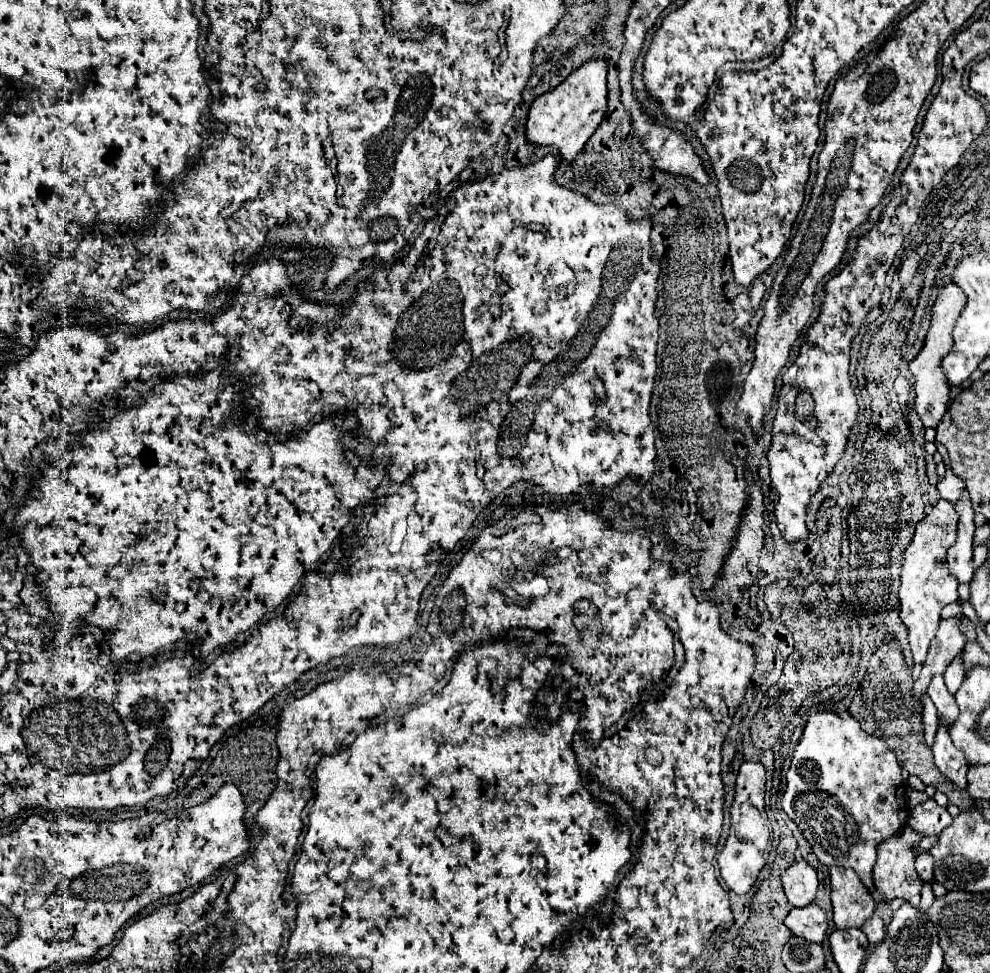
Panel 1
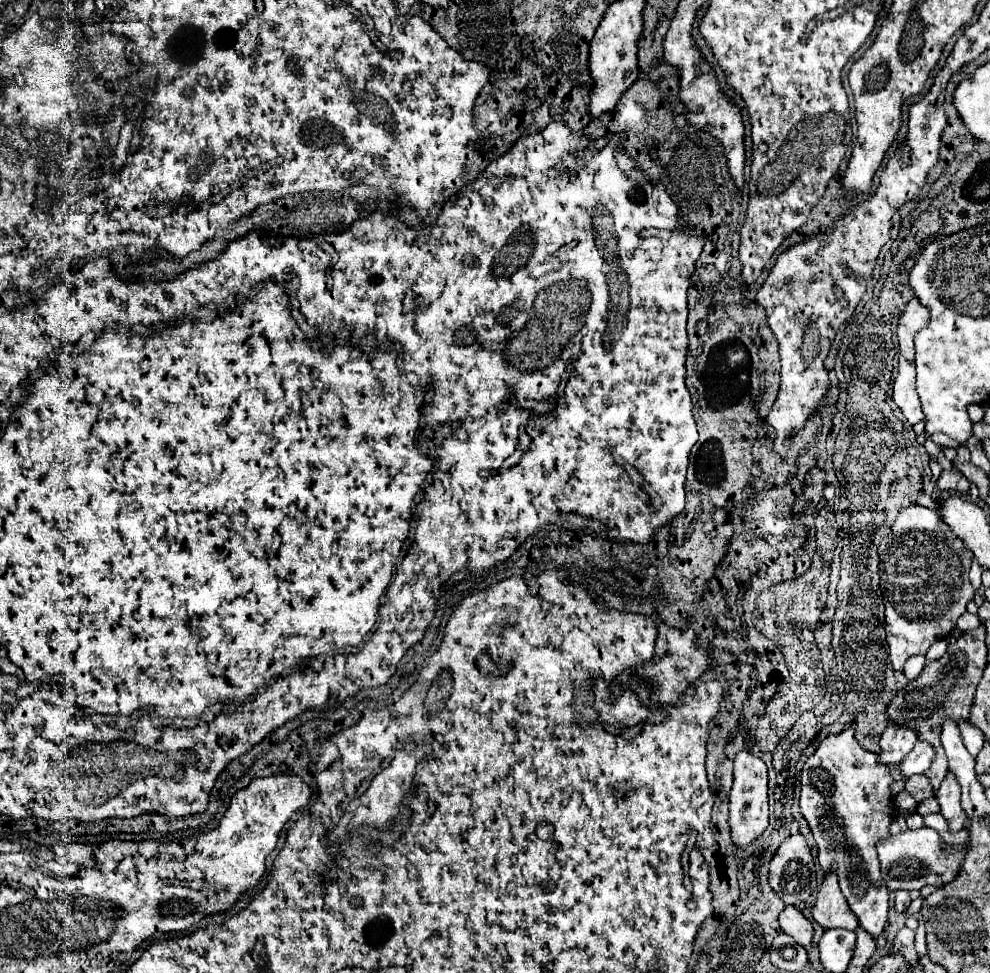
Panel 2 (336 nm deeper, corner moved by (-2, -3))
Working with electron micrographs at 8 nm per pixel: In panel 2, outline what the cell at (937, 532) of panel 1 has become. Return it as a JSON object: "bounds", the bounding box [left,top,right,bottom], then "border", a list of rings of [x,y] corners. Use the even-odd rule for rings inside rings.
{"bounds":[880,504,974,670],"border":[[[912,504],[900,510],[898,518],[888,530],[888,538],[880,542],[880,586],[884,602],[884,630],[888,642],[888,654],[894,670],[902,670],[904,662],[914,654],[926,654],[938,638],[948,638],[956,628],[956,620],[966,612],[966,604],[974,598],[974,586],[968,580],[972,552],[954,536],[954,532],[940,522],[936,510]],[[892,536],[892,538],[890,538]],[[896,540],[908,540],[928,544],[934,540],[934,552],[912,550]],[[898,574],[900,576],[898,576]],[[904,574],[904,576],[902,576]],[[915,575],[915,576],[912,576]],[[942,612],[942,618],[934,618]],[[928,616],[928,618],[926,618]]]}

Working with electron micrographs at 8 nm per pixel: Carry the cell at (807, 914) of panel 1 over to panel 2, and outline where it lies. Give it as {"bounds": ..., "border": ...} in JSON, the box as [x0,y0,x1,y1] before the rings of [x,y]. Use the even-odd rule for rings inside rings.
{"bounds":[778,906,814,948],"border":[[[786,906],[778,918],[780,922],[780,928],[782,932],[790,934],[800,946],[808,948],[808,944],[812,942],[812,934],[814,934],[814,928],[810,924],[810,920],[794,906]]]}

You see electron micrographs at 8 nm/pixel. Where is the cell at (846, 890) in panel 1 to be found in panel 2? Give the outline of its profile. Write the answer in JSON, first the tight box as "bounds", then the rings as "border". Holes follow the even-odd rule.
{"bounds":[812,872,858,930],"border":[[[828,872],[822,880],[822,886],[818,888],[816,902],[812,906],[812,918],[822,928],[844,928],[844,930],[856,930],[858,918],[846,904],[846,898],[842,896],[838,888],[836,874]]]}

